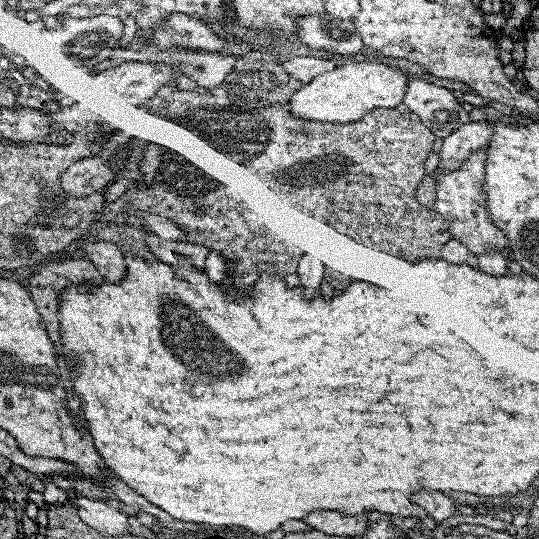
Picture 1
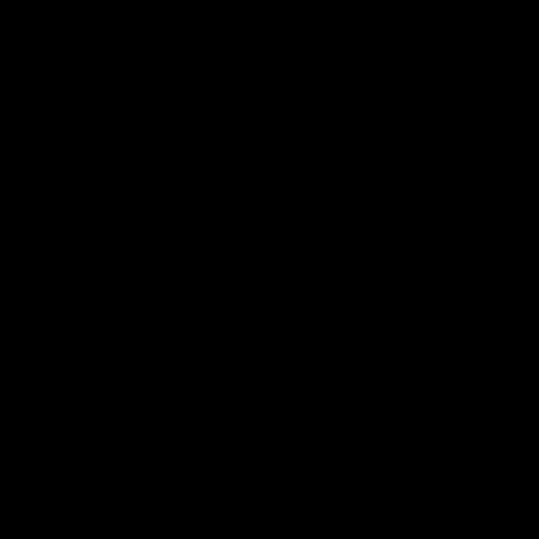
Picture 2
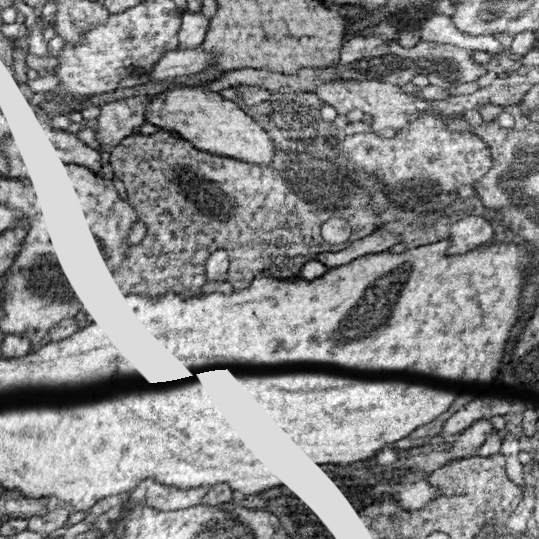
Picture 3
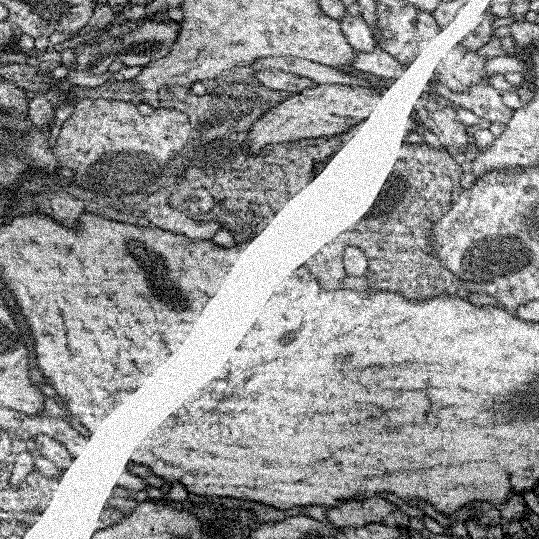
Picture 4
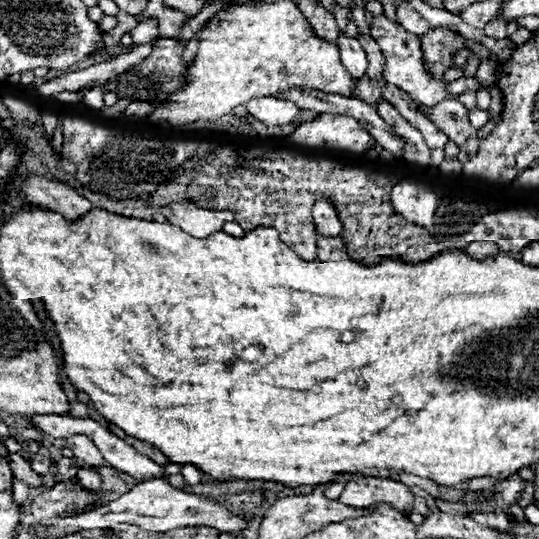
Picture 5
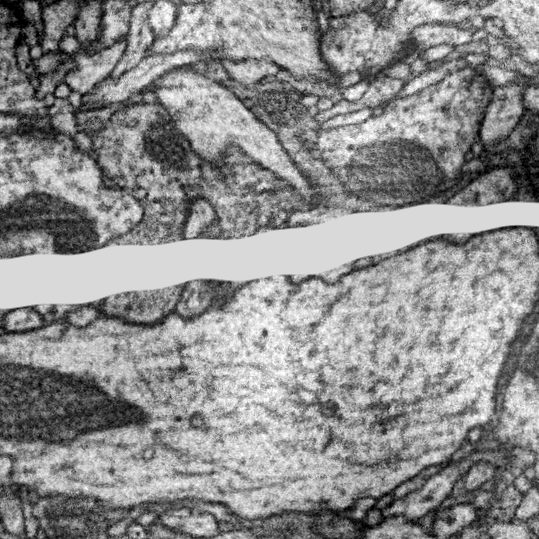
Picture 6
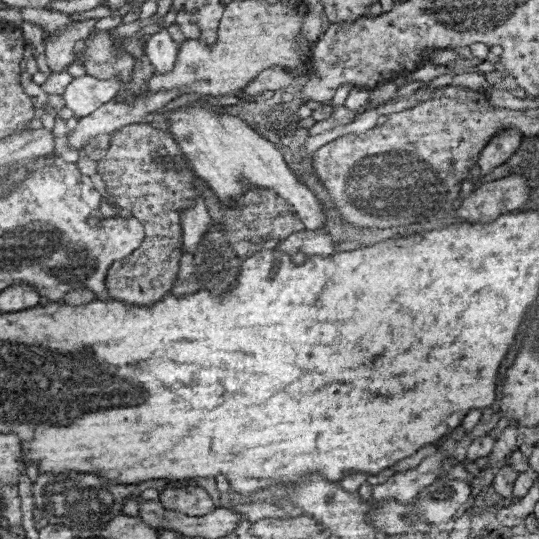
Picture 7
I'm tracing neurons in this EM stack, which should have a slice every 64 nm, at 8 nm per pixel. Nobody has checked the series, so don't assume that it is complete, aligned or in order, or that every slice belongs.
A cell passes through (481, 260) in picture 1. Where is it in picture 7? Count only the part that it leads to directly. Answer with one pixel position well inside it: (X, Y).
(17, 298)

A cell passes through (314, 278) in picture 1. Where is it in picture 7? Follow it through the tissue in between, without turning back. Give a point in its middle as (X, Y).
(195, 221)

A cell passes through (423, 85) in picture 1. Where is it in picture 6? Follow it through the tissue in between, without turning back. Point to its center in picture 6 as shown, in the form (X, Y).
(140, 38)

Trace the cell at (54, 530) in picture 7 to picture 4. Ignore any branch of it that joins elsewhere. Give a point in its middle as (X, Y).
(477, 532)

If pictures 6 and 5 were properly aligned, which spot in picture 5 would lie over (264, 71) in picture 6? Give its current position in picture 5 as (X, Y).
(253, 109)

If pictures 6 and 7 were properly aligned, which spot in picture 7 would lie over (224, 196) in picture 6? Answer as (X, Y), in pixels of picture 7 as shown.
(226, 210)

